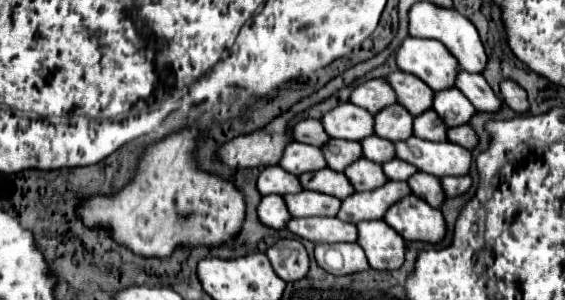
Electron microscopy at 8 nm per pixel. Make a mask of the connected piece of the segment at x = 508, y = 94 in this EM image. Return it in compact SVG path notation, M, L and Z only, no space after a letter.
M502 81L500 91L502 91L504 103L506 103L510 109L514 109L516 113L528 113L528 109L530 109L528 97L526 97L524 89L520 89L514 81Z

